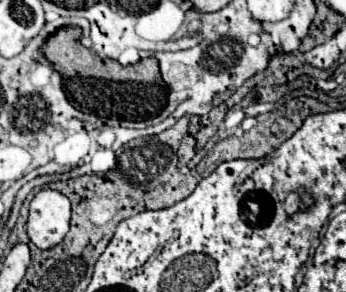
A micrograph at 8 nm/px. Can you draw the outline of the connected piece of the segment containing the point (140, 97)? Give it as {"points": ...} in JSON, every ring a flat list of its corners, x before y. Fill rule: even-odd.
{"points":[[78,26,60,28,42,48,46,60,62,74,64,92,74,108,84,114,120,120,150,120,166,108,168,86,160,76,156,58,144,58,132,66,120,66,116,60,104,62,78,42,80,36,82,30]]}

